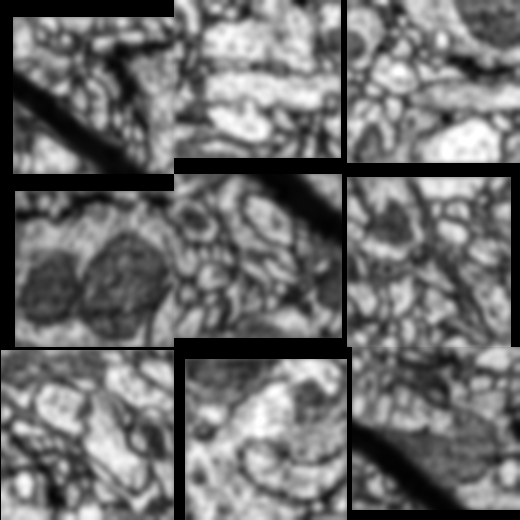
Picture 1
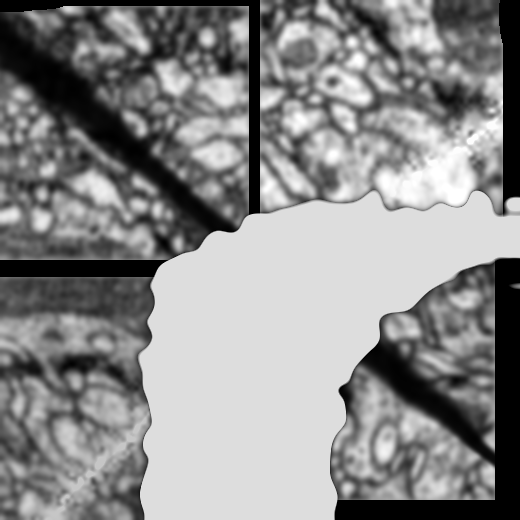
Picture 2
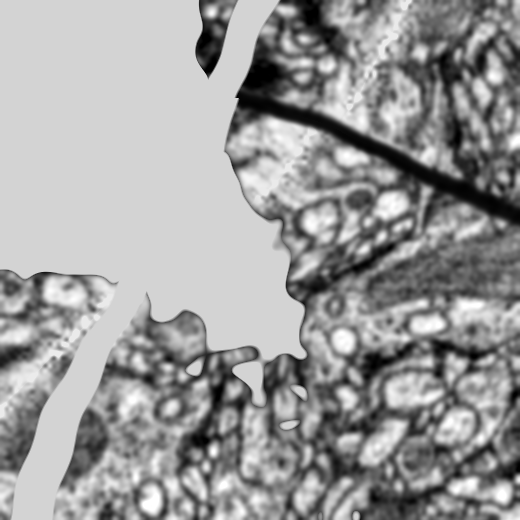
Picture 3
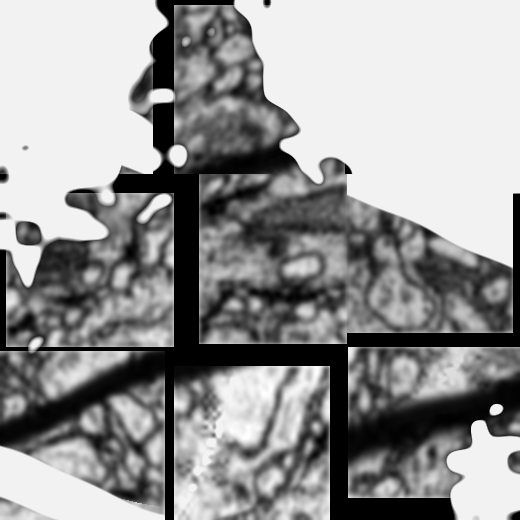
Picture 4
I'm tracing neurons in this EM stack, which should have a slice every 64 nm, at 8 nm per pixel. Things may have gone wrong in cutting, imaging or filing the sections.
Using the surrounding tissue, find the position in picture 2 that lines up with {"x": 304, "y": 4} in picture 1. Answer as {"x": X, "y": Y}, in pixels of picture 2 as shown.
{"x": 266, "y": 20}

